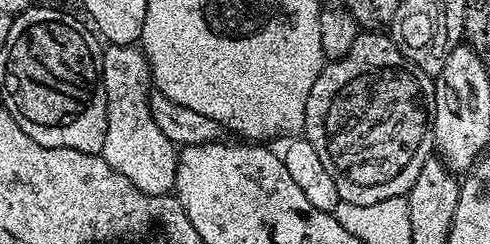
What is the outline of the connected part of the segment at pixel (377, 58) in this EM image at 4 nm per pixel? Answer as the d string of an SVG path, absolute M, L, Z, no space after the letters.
M372 33L358 34L356 41L352 41L352 49L348 49L348 53L344 53L344 57L327 62L323 66L321 73L316 77L316 85L312 85L312 93L308 93L304 124L304 138L312 145L312 149L316 149L316 154L320 156L320 162L324 164L324 169L328 169L328 174L332 176L339 200L352 205L376 205L376 201L388 201L388 197L405 197L412 189L412 185L416 185L416 176L420 174L420 169L424 169L424 161L431 158L432 152L435 150L433 115L436 113L436 93L434 92L434 79L428 73L424 73L424 69L412 65L412 61L408 61L404 57L404 53L400 53L400 49L396 49L389 34L368 34Z

